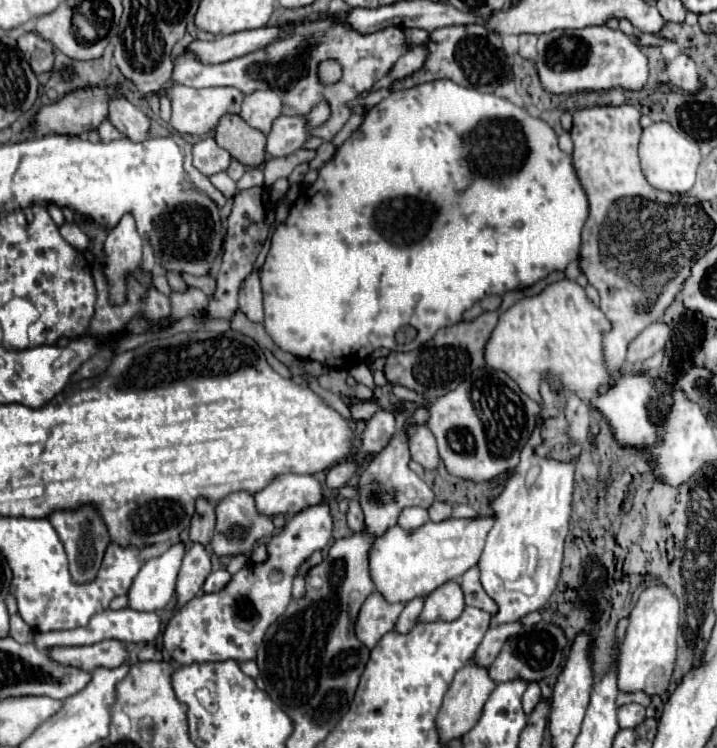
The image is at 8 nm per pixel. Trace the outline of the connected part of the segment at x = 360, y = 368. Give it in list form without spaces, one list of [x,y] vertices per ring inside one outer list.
[[[362,363],[352,367],[349,374],[357,383],[362,383],[371,389],[375,388],[373,373],[370,371],[368,364]]]

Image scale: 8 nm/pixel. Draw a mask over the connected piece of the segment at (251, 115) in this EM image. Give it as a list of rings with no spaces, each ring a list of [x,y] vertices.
[[[255,91],[251,95],[245,95],[241,119],[247,125],[251,125],[267,135],[267,131],[271,131],[271,123],[279,115],[283,115],[281,99],[273,91]]]

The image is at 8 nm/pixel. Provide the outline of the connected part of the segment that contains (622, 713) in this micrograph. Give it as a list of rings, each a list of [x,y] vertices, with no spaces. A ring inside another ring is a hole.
[[[639,703],[623,705],[623,707],[617,711],[617,719],[619,719],[619,727],[621,727],[621,729],[637,727],[637,725],[643,723],[643,719],[645,719],[645,707],[639,705]]]

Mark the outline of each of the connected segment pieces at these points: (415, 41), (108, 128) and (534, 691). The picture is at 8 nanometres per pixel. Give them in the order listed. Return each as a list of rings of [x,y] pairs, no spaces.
[[[407,29],[407,31],[405,31],[405,37],[407,37],[407,43],[409,43],[411,47],[417,47],[417,45],[421,45],[421,43],[427,43],[429,33],[425,33],[425,31],[421,31],[421,29]]]
[[[103,121],[103,123],[99,125],[99,131],[97,131],[97,133],[101,135],[101,141],[103,141],[103,143],[109,143],[109,141],[115,141],[115,139],[121,137],[121,133],[119,133],[109,121]]]
[[[529,683],[529,687],[527,687],[527,691],[523,693],[523,711],[525,711],[525,715],[529,715],[531,711],[533,711],[533,707],[541,701],[541,689],[539,689],[539,685],[537,683]]]

